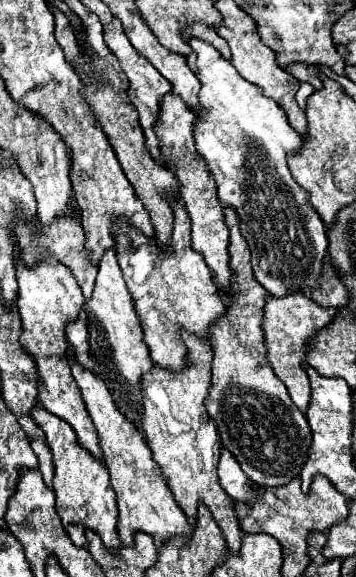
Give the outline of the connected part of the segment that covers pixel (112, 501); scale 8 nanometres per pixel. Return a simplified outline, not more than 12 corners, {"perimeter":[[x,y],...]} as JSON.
{"perimeter":[[42,406],[56,510],[74,546],[96,532],[114,554],[116,494],[106,466]]}

